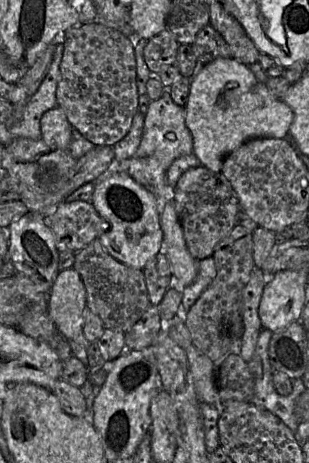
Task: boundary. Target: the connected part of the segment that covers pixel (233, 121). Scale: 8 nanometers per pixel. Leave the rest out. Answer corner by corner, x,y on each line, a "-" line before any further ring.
218,58
200,67
190,80
185,124
193,139
193,152
201,166
220,173
224,158
245,142
257,138
290,137
292,109
257,80
247,65
233,58

